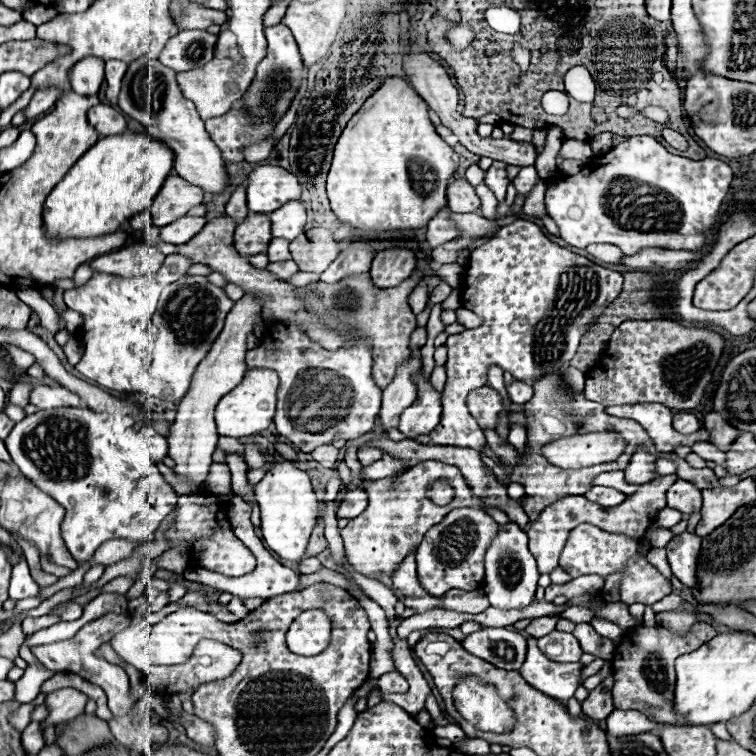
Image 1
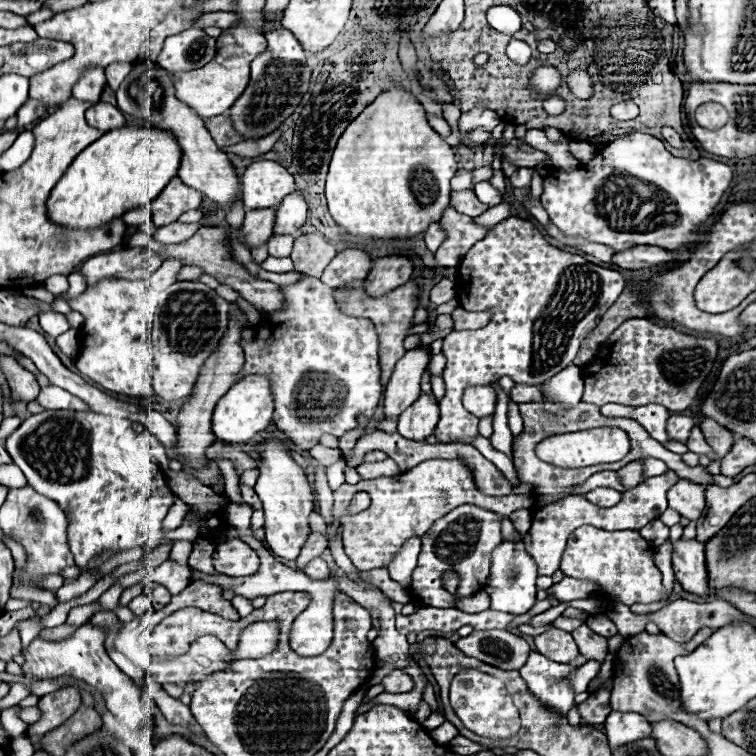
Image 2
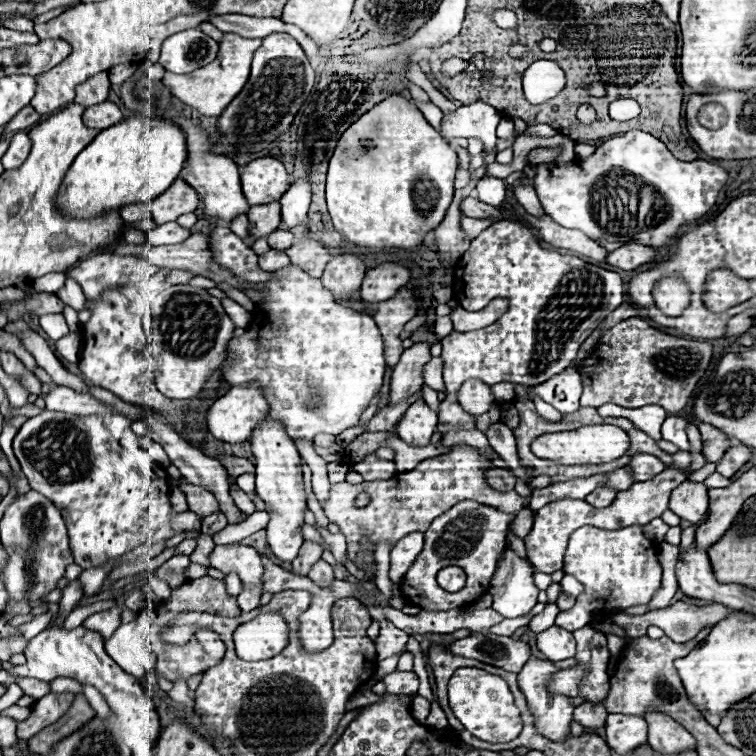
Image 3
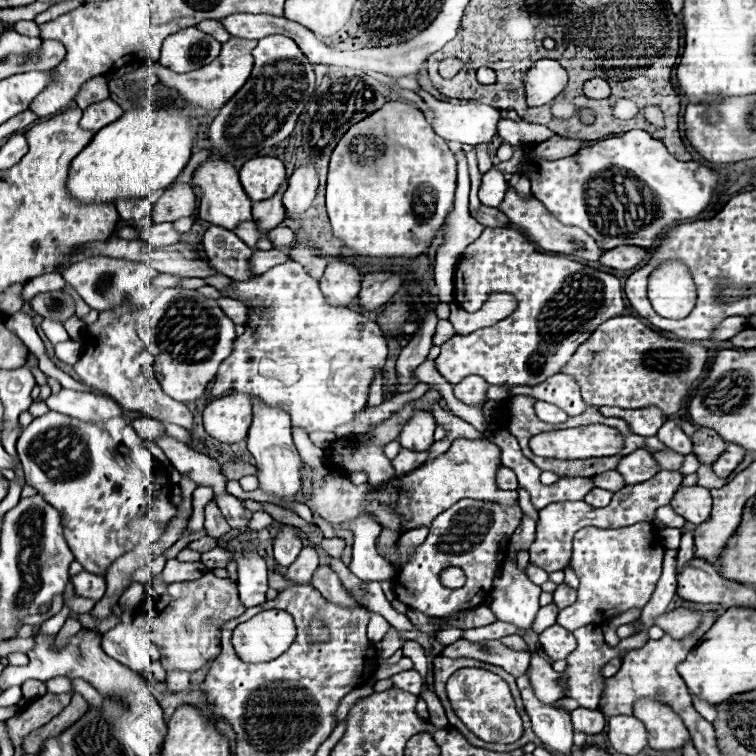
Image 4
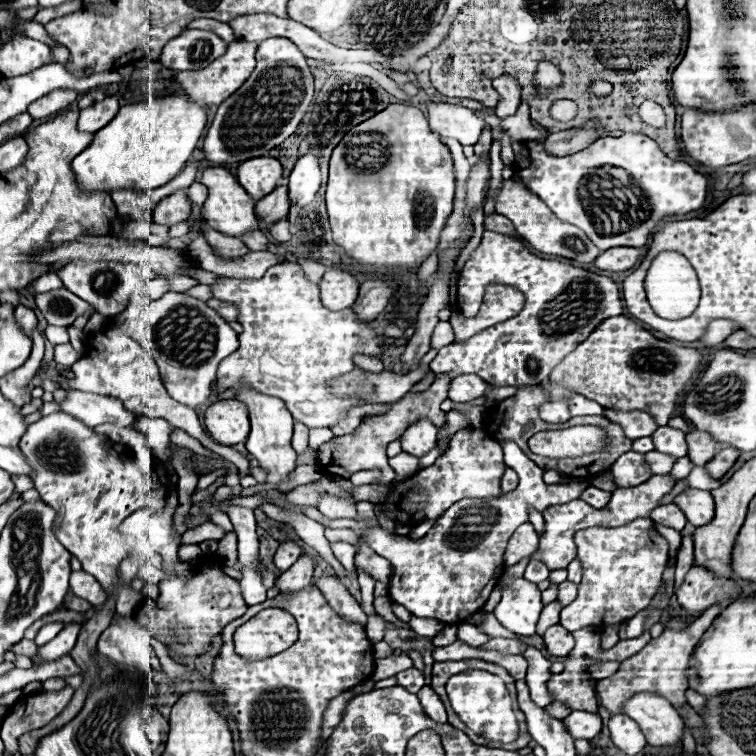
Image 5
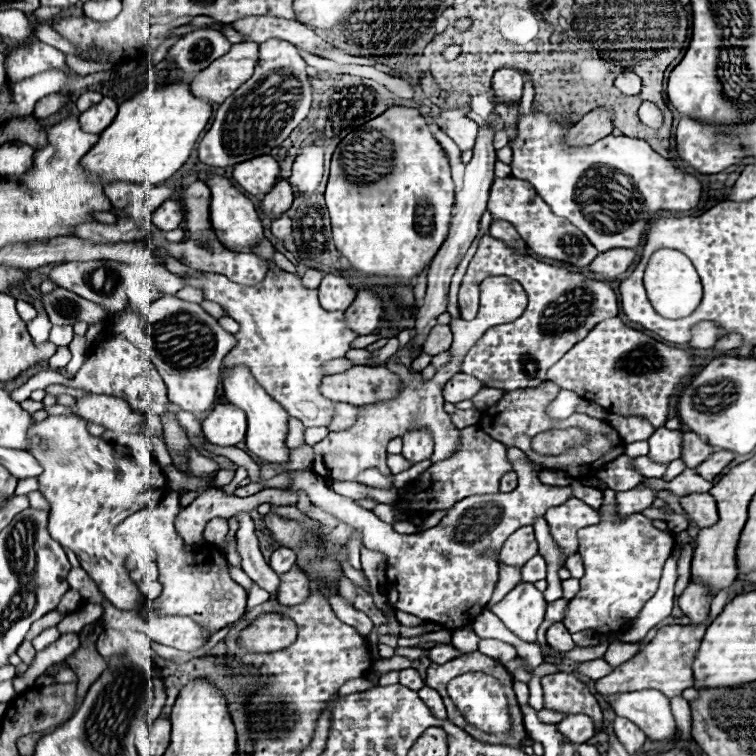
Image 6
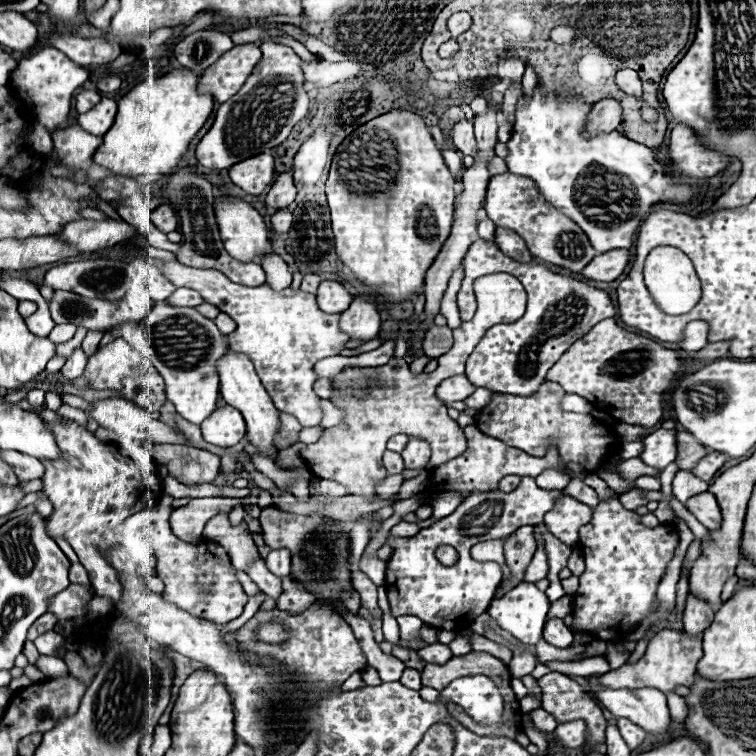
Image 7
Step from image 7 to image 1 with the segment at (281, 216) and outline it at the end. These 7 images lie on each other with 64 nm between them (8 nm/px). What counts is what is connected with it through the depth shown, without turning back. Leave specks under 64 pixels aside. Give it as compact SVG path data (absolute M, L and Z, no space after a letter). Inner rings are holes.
M274 238L270 244L268 244L268 260L270 262L284 262L284 260L290 260L290 250L288 250L288 240L282 240L282 238Z

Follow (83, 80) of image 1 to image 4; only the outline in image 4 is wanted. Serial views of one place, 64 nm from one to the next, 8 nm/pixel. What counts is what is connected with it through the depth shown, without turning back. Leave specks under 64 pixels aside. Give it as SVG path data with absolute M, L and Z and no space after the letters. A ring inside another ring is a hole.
M104 74L102 76L96 76L96 78L92 78L92 80L88 80L82 88L80 88L80 92L78 92L78 96L76 96L76 104L80 106L80 108L88 108L90 104L96 104L96 102L102 102L104 98L108 98L108 80L104 80Z

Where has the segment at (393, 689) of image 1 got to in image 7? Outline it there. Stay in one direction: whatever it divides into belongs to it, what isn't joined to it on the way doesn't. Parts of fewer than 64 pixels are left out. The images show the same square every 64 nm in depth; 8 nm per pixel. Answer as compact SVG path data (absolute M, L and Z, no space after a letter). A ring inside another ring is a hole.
M406 668L402 678L400 678L400 684L412 688L412 690L420 690L422 688L422 682L420 682L420 672L414 670L414 668Z

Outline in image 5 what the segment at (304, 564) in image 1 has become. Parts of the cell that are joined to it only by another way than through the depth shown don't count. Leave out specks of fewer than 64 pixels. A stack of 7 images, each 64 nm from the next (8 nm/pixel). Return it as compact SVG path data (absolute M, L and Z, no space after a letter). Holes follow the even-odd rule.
M322 574L314 586L324 594L324 598L328 600L328 604L344 618L350 622L358 622L362 626L366 626L366 614L362 612L360 604L354 600L354 596L342 586L338 576L328 576Z

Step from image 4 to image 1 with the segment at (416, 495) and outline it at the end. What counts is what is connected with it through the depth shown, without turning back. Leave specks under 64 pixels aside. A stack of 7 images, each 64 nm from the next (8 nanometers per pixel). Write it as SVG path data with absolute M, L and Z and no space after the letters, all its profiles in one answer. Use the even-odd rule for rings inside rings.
M432 460L418 462L416 466L408 468L400 476L368 482L366 490L370 494L368 508L360 516L352 518L340 534L344 538L348 562L354 566L356 572L372 580L376 580L378 574L392 576L392 572L400 566L400 560L404 560L404 556L408 556L422 542L424 534L432 526L440 524L440 520L444 520L448 512L452 512L454 508L480 504L480 500L472 496L462 472L456 466L448 466L444 462L432 462ZM438 478L446 478L454 486L454 500L446 506L436 506L426 498L428 484L432 484Z

